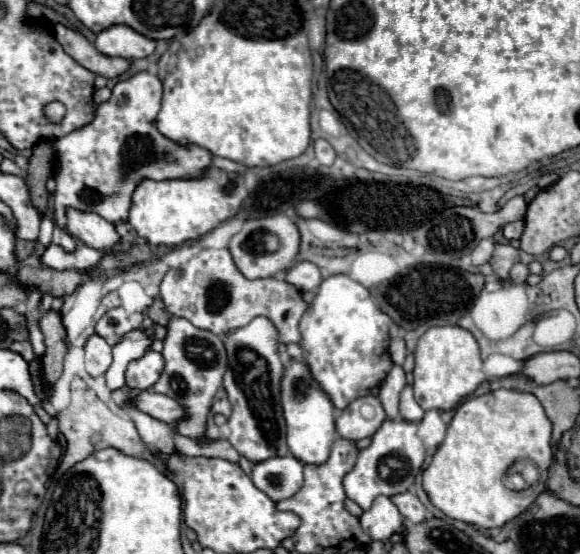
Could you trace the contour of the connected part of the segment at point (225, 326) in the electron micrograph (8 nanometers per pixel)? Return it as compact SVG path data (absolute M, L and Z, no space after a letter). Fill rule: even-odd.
M203 249L185 265L169 269L161 281L161 299L173 317L183 317L199 329L225 337L231 329L251 323L255 317L267 317L279 335L279 343L297 343L301 339L297 323L307 309L299 289L279 277L249 281L235 267L229 249Z

